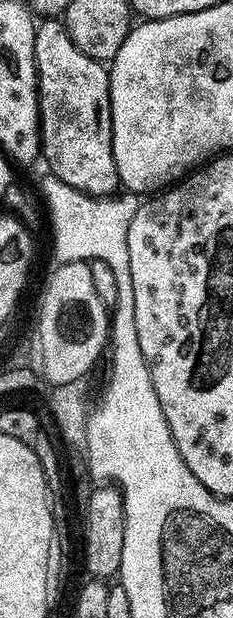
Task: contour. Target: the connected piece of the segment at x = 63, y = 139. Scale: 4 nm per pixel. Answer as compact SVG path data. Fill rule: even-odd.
M47 17L35 29L35 74L39 77L41 155L51 166L50 174L86 195L114 196L121 184L111 144L108 68L73 45L62 18Z

